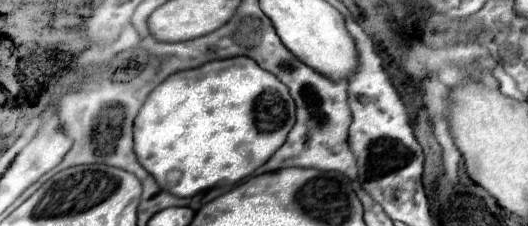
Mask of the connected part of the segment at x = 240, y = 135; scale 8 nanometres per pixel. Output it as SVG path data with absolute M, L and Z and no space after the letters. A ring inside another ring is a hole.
M246 56L214 60L194 70L176 72L152 90L134 120L134 152L162 190L188 198L216 182L236 184L260 168L284 144L294 126L294 110L288 88L254 60Z

